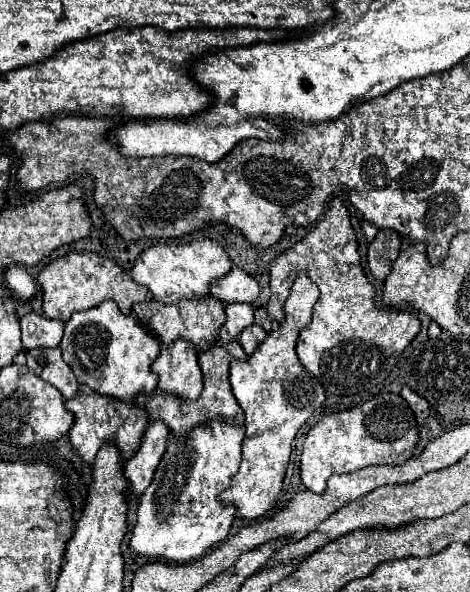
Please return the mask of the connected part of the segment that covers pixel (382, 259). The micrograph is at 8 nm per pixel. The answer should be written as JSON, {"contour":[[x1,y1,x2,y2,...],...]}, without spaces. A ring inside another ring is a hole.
{"contour":[[380,229,376,237,368,245,368,267,374,275,374,279,384,281,392,269,392,263,396,261,402,247,402,237,396,231,384,231]]}

